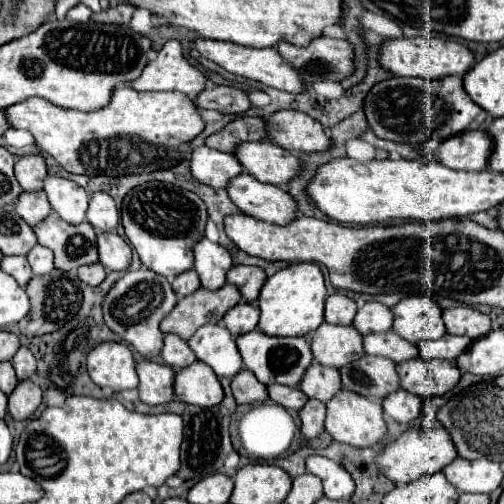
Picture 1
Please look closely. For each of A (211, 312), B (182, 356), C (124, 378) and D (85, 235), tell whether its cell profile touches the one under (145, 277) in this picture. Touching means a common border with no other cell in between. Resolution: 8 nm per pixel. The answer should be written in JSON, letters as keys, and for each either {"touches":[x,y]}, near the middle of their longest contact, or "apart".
{"A":{"touches":[164,317]},"B":{"touches":[162,346]},"C":{"touches":[129,346]},"D":"apart"}

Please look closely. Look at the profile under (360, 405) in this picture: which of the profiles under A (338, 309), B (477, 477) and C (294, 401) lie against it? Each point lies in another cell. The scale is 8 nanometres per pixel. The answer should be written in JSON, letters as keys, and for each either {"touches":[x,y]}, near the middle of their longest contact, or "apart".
{"A":"apart","B":"apart","C":"apart"}

